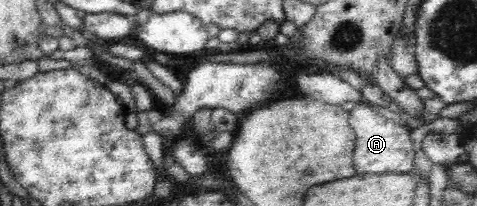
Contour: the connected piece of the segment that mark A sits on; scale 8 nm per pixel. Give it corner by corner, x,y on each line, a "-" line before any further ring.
366,101
357,102
348,113
348,121
356,134
355,148
352,152
352,164
356,174
411,172
414,151
409,129
378,115

